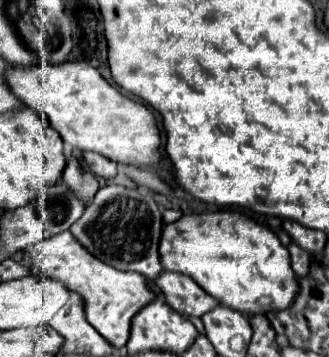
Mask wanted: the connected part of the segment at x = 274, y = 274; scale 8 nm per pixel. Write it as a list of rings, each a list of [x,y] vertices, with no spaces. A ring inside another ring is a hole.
[[[206,210],[182,216],[172,224],[164,224],[158,252],[164,270],[192,276],[192,280],[206,294],[220,300],[220,304],[242,312],[244,316],[266,314],[268,310],[284,310],[292,304],[298,290],[298,280],[292,272],[288,250],[280,244],[280,240],[268,226],[258,224],[238,210]]]

